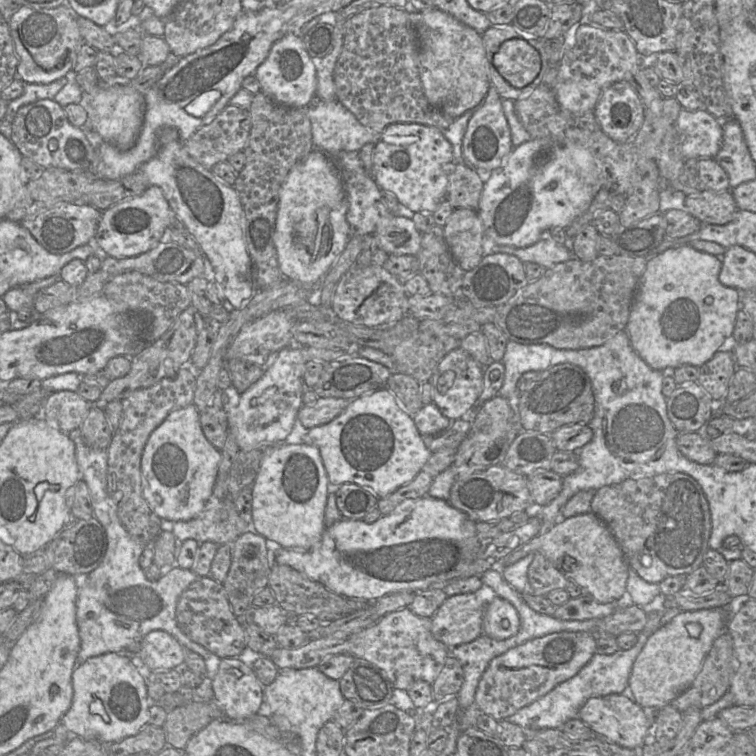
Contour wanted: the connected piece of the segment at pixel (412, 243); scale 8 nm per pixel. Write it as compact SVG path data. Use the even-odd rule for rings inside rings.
M393 216L379 223L374 233L379 249L389 255L416 256L421 247L422 233L418 231L412 219Z

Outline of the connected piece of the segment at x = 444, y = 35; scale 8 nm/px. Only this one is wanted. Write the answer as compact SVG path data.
M437 8L410 13L418 39L418 71L424 94L432 106L456 119L477 106L491 85L482 36Z

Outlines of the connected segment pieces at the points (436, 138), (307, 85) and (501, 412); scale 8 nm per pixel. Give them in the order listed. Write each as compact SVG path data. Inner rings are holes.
M393 123L381 133L373 152L372 177L383 191L393 192L399 203L414 213L429 211L434 213L442 199L447 197L448 176L443 166L453 161L451 143L437 127L418 123Z
M289 33L278 40L271 47L266 59L257 67L254 76L262 93L286 107L305 108L316 95L316 67L299 33Z
M497 394L485 401L477 409L468 435L457 448L454 460L455 481L487 467L501 465L510 445L522 430L520 414L513 413L508 399Z

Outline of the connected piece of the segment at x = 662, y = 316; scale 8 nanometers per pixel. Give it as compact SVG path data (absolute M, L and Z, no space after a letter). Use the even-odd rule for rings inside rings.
M690 245L669 248L648 260L631 305L625 332L633 350L652 369L670 372L683 365L700 368L727 340L732 339L741 292L719 282L721 266L721 257L697 251Z

